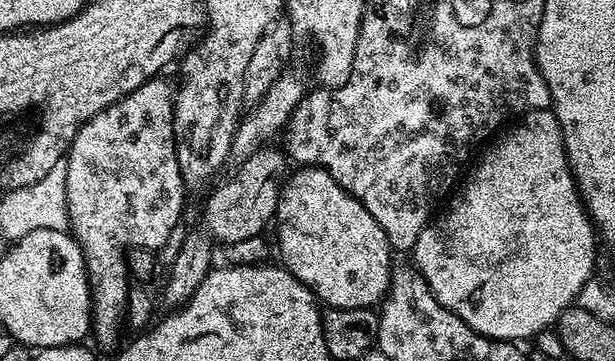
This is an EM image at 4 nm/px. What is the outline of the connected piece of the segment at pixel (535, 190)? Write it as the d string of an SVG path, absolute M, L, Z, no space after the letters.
M553 107L531 108L521 117L521 120L522 124L516 125L511 132L503 131L497 137L499 140L479 158L474 173L470 177L469 175L465 177L466 185L462 189L459 187L453 193L454 201L447 206L446 212L439 211L436 218L431 219L426 229L420 234L420 238L416 238L416 246L412 250L413 267L417 268L418 273L426 279L428 286L434 292L434 297L442 306L449 312L456 313L464 323L472 326L472 330L493 340L507 342L523 342L522 340L528 339L529 336L530 339L537 337L539 332L547 331L551 326L557 325L563 310L571 307L577 301L582 289L591 283L590 275L594 272L594 240L596 244L594 222L586 211L582 195L578 193L578 184L570 172L564 138Z

